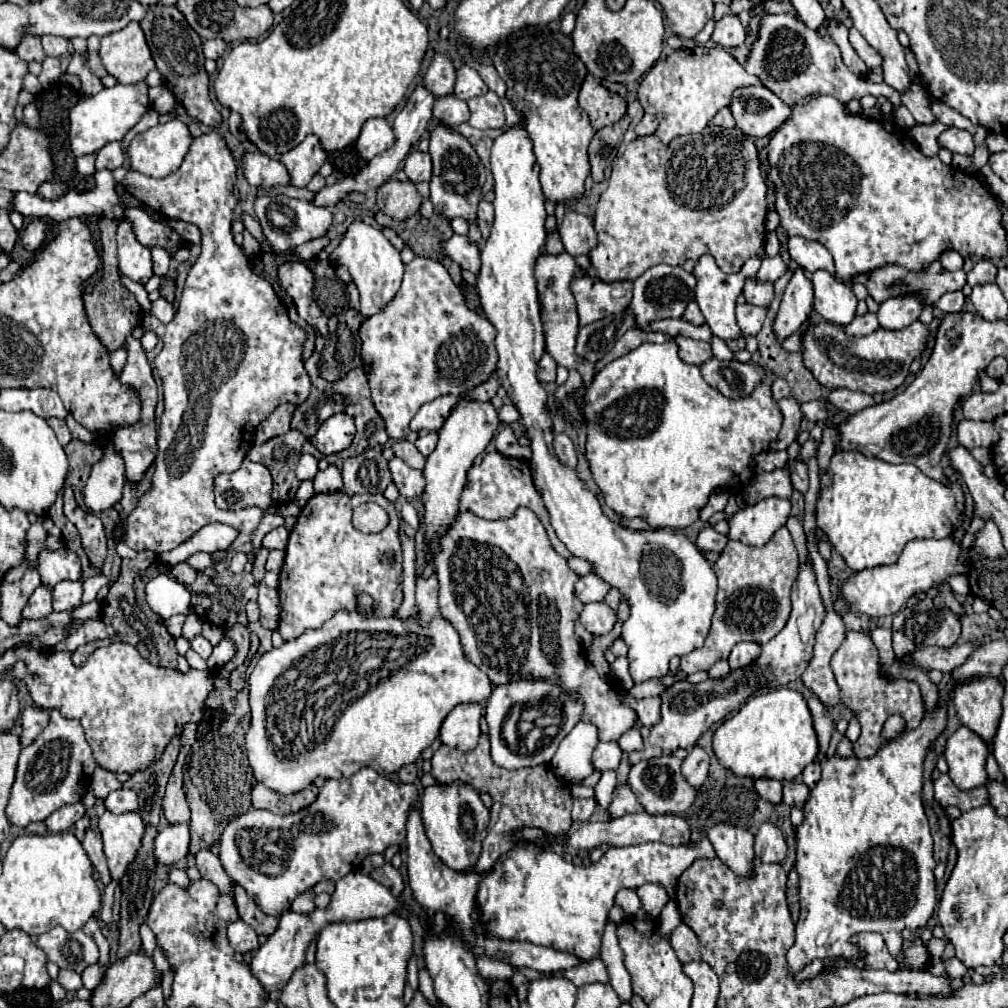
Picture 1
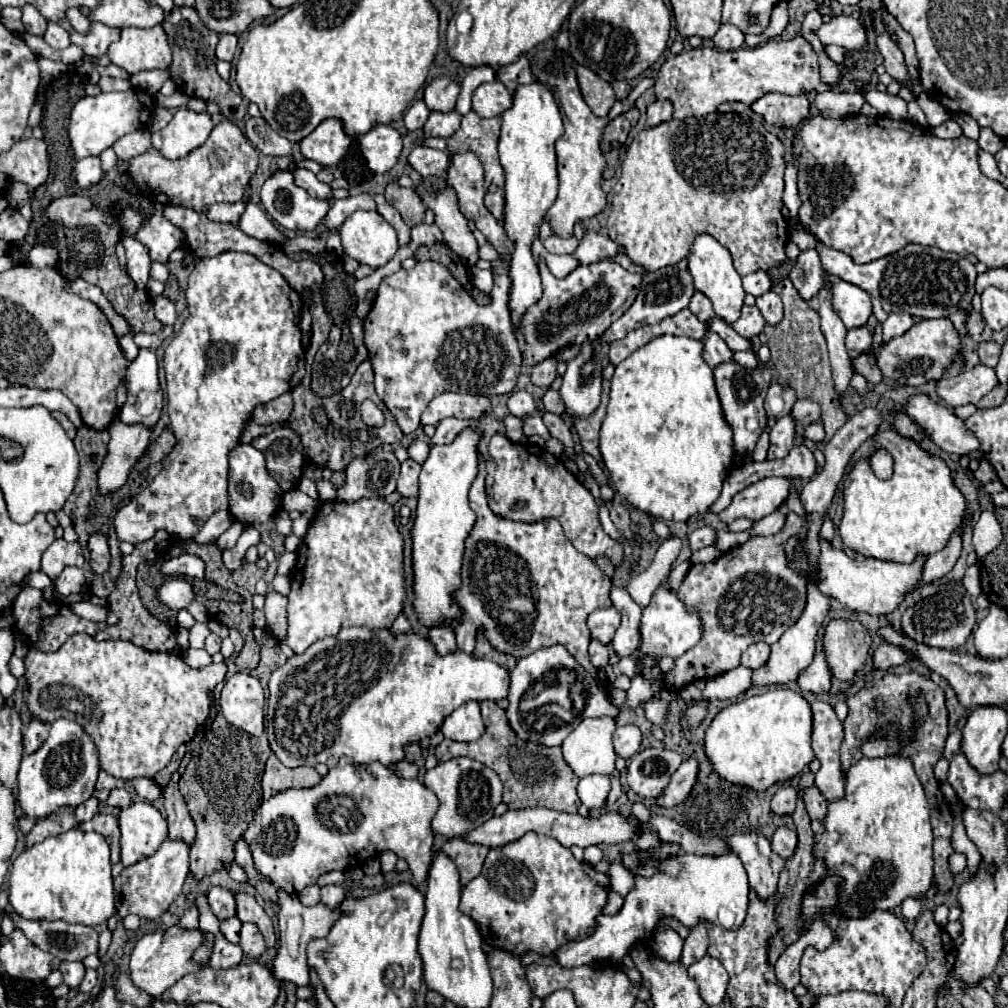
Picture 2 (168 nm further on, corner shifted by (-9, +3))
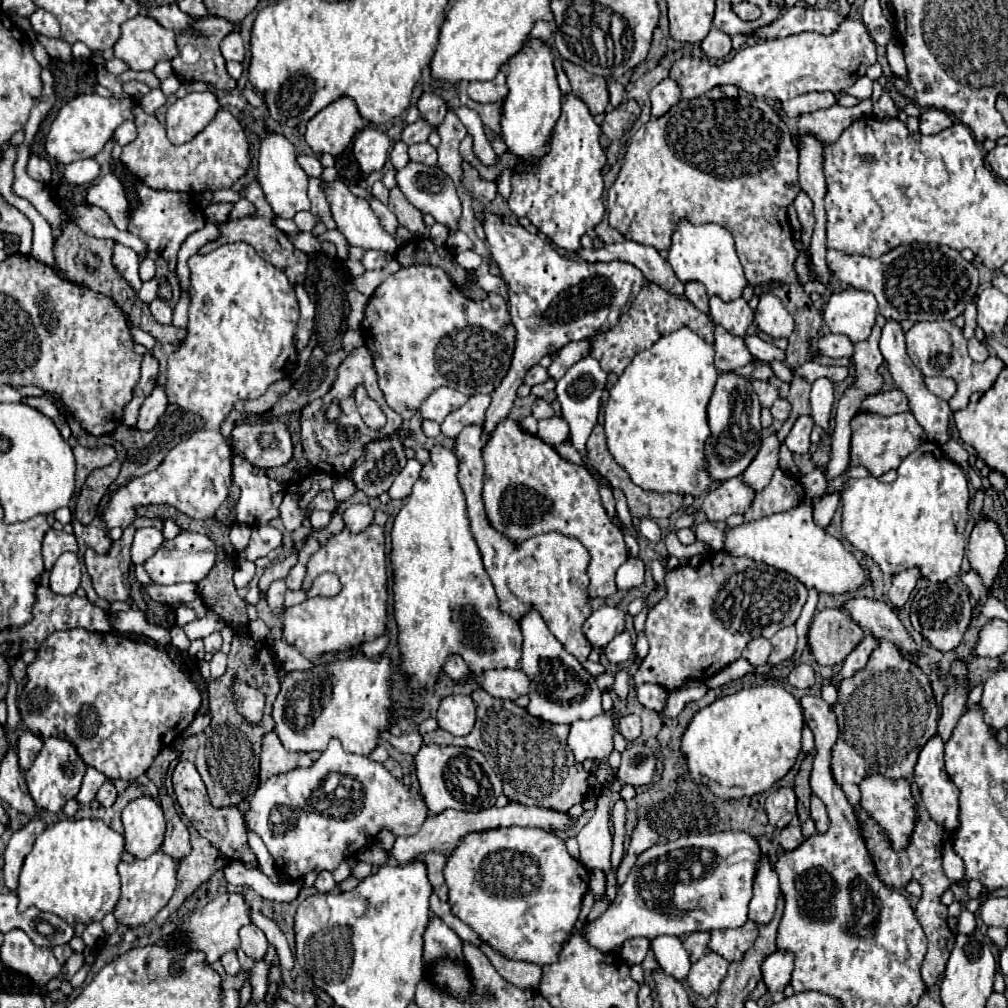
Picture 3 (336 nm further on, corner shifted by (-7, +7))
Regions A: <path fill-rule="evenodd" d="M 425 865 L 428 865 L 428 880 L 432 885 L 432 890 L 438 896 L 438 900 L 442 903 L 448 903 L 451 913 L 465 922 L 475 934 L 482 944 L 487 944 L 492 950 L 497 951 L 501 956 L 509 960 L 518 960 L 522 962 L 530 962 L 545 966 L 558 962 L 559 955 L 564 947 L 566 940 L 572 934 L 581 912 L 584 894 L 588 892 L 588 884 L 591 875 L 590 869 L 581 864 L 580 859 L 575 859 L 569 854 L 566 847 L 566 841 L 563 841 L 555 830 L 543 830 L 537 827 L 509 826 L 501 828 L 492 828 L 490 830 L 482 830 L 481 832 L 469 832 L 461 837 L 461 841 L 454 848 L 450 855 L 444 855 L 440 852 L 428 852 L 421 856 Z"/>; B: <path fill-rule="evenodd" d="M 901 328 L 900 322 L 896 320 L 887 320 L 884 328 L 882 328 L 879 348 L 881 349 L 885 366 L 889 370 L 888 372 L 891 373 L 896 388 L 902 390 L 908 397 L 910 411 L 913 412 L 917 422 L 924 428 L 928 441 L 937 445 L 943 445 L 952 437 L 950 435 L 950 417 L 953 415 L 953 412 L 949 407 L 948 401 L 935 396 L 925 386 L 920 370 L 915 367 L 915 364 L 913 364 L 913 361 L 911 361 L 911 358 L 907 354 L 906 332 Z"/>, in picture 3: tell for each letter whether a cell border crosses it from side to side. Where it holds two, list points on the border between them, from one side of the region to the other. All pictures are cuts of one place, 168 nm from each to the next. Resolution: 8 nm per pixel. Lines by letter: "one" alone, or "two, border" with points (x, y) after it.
A: two, border (446, 855), (442, 875), (447, 889), (448, 902)
B: one

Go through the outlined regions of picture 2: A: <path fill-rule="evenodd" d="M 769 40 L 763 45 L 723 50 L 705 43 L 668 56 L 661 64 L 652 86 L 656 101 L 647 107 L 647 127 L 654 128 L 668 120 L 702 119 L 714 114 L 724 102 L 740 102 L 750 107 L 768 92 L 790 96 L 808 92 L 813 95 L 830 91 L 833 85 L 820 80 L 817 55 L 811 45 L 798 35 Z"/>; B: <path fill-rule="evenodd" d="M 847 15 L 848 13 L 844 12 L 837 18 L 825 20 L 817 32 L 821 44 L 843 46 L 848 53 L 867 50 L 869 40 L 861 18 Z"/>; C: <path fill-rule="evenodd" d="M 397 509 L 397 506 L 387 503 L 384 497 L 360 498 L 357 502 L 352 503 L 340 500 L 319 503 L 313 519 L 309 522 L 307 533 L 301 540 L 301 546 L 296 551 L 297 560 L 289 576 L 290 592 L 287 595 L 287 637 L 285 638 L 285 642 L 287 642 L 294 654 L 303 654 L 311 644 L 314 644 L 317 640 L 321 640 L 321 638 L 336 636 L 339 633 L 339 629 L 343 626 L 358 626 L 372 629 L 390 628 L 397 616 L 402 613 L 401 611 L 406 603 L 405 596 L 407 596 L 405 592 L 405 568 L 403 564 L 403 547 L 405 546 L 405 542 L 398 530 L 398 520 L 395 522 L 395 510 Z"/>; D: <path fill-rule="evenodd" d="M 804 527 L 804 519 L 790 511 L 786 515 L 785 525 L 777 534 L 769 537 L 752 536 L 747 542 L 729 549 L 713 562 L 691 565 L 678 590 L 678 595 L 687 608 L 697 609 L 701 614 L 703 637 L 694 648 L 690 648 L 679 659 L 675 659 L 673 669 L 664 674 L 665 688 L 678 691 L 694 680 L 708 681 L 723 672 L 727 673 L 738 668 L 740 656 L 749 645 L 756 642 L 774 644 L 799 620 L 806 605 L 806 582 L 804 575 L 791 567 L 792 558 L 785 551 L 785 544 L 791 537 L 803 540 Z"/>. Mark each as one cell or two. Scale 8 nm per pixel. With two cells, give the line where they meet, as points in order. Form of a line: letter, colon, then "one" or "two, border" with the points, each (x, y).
A: two, border (656, 100), (666, 99), (671, 104), (673, 109), (672, 118)
B: one
C: one
D: one

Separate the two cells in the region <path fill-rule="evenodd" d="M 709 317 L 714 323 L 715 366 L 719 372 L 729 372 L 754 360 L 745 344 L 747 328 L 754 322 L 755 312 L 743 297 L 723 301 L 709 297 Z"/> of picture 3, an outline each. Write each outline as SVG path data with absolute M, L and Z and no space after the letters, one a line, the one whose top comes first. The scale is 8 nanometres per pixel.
M719 296L709 297L709 317L714 325L725 328L735 336L746 336L747 328L754 322L755 312L743 297L723 301Z
M722 326L714 327L715 366L719 372L729 372L754 360L742 336L735 336Z

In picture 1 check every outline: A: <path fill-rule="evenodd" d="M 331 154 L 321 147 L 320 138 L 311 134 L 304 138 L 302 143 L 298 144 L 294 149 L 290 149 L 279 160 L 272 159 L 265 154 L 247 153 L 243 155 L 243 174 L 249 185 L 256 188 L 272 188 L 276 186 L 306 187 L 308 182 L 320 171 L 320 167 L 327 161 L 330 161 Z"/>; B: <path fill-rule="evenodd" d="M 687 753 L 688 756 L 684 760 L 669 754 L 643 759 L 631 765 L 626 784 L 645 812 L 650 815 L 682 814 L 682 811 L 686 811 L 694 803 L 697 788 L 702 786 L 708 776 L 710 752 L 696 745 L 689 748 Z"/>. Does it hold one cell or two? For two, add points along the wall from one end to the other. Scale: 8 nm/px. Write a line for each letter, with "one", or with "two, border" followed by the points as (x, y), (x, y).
A: two, border (279, 159), (289, 173), (291, 183)
B: two, border (682, 760), (680, 765), (681, 774), (687, 782), (696, 788)

